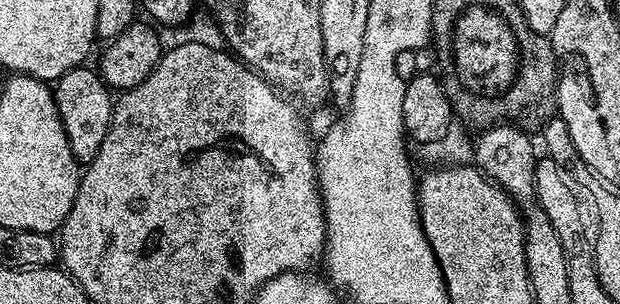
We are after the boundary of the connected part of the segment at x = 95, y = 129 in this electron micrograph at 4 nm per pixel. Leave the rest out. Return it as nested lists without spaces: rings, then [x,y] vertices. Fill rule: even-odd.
[[[82,65],[63,73],[55,81],[52,88],[53,100],[59,109],[59,117],[63,121],[63,129],[67,133],[67,145],[71,145],[71,153],[78,164],[87,165],[95,161],[95,153],[99,153],[99,145],[103,145],[103,137],[107,137],[109,124],[113,121],[114,96],[104,79],[89,65]]]

